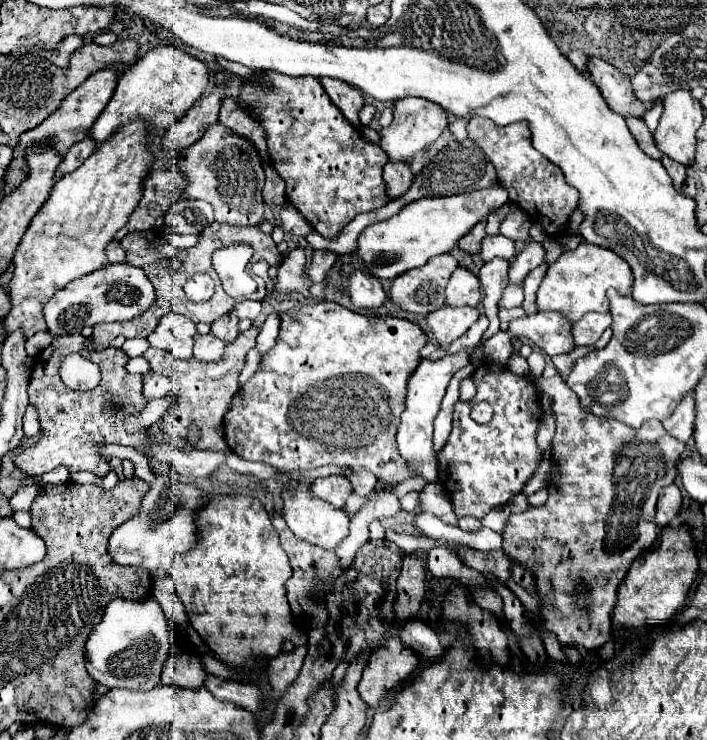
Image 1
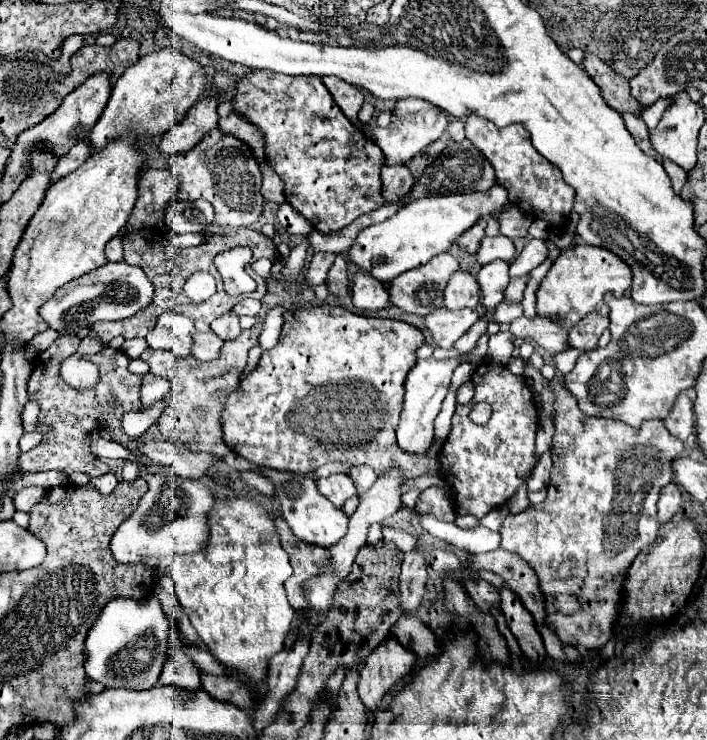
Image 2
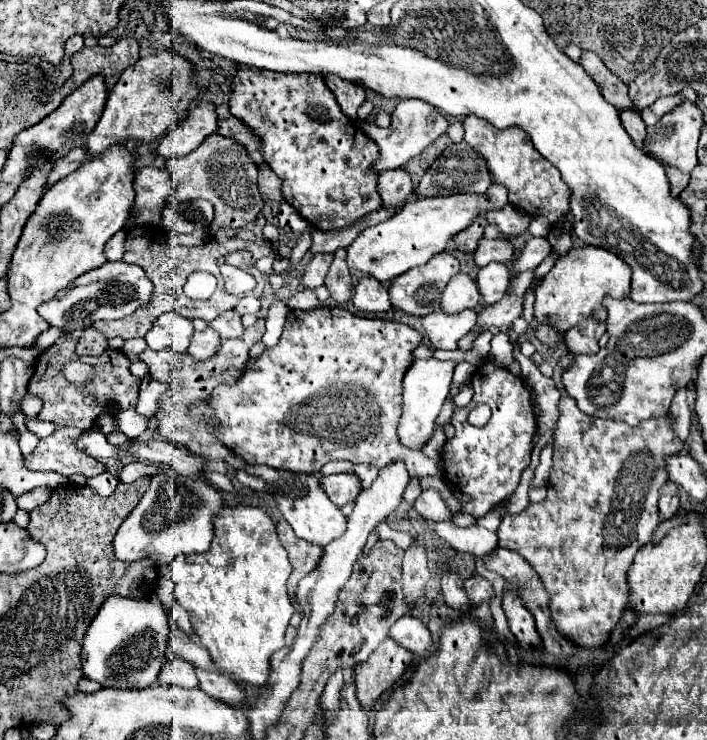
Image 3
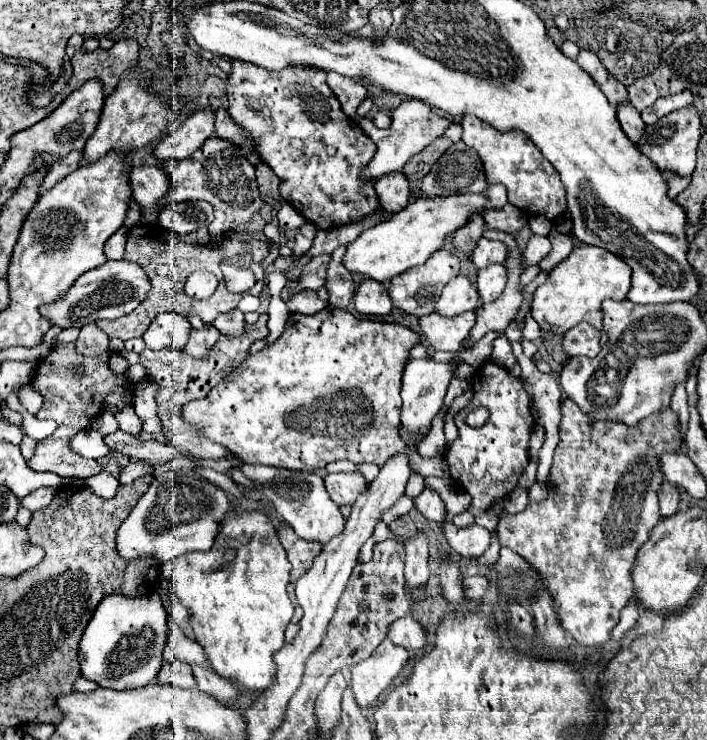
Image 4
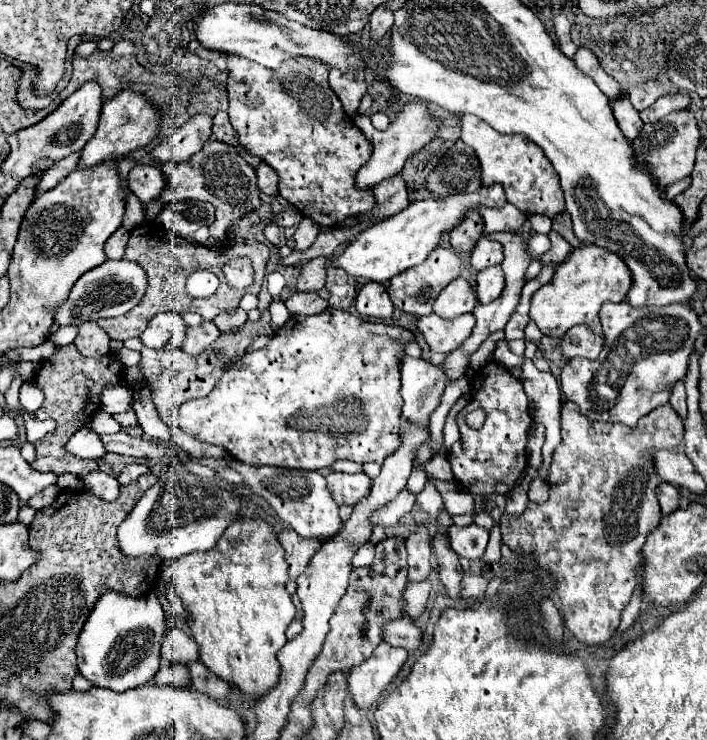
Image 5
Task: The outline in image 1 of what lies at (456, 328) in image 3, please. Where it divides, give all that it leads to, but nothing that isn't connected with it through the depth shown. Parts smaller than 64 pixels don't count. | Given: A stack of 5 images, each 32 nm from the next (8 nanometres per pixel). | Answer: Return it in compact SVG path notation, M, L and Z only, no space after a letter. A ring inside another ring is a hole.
M442 306L440 310L434 310L432 314L428 314L426 322L436 336L436 342L442 348L448 348L454 340L458 340L462 334L466 334L466 330L478 320L478 316L480 316L478 308Z

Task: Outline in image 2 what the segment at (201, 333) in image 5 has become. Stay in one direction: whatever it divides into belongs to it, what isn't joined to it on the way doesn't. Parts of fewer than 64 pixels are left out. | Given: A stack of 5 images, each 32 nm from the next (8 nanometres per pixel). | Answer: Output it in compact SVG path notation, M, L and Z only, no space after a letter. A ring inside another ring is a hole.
M208 330L208 332L196 332L194 334L194 344L192 344L192 356L196 360L208 362L212 358L218 358L222 344L224 342L212 330Z

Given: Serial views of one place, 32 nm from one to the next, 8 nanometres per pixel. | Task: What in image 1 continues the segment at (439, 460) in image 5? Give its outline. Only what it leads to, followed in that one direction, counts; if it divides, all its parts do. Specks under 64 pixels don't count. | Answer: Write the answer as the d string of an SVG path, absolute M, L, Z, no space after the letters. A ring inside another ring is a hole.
M316 302L310 306L300 306L290 312L282 312L282 324L280 324L280 334L276 340L276 346L262 356L262 362L256 370L256 374L232 396L230 406L224 414L224 438L226 444L236 452L238 456L252 460L252 462L262 462L272 468L278 468L282 472L294 472L294 470L312 470L324 464L338 464L338 466L348 466L348 468L368 468L376 474L376 478L392 478L392 482L402 482L410 478L412 474L408 472L406 460L400 456L396 450L396 426L400 424L400 414L404 412L404 394L406 394L406 382L408 374L418 366L420 362L420 348L426 346L426 334L420 330L420 326L402 320L402 318L392 318L392 316L366 316L346 310L340 304L334 302Z

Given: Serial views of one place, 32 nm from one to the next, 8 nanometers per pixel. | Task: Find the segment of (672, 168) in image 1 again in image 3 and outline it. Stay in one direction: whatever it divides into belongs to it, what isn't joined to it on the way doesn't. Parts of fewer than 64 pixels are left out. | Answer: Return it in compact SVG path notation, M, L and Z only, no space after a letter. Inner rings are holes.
M668 168L666 172L668 172L668 178L672 180L672 192L680 194L686 188L686 184L688 184L688 176L680 174L678 170L672 170L672 168Z

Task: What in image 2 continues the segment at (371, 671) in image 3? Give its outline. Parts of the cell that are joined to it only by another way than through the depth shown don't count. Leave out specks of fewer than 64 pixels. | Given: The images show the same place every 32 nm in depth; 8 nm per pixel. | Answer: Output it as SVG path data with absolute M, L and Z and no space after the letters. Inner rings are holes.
M394 638L382 642L358 668L358 696L368 710L376 710L384 692L410 672L416 658Z

